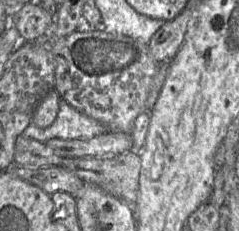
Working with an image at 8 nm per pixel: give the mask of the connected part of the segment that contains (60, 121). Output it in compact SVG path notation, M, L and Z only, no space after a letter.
M61 98L58 115L49 127L40 128L31 122L22 135L46 143L54 138L88 139L105 132L108 132L105 125L79 112Z

